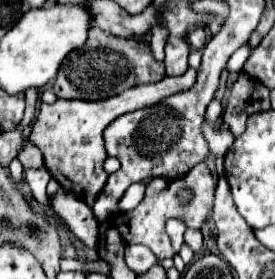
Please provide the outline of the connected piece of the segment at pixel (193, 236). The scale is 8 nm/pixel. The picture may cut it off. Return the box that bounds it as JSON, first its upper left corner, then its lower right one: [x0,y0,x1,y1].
[185,231,203,253]

